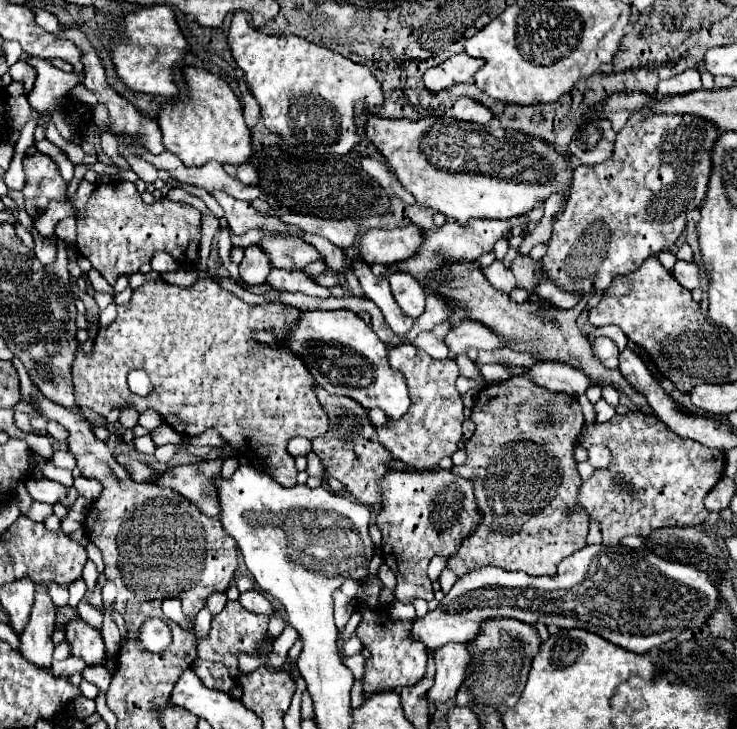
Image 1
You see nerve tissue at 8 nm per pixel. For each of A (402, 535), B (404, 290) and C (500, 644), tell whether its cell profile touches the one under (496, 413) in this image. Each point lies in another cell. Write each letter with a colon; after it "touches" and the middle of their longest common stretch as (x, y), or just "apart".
A: touches (477, 506)
B: apart
C: apart

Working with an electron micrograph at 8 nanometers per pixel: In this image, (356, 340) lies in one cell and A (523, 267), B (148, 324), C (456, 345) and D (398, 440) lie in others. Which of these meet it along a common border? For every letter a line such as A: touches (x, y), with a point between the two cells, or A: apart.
A: apart
B: touches (281, 347)
C: apart
D: touches (406, 385)

